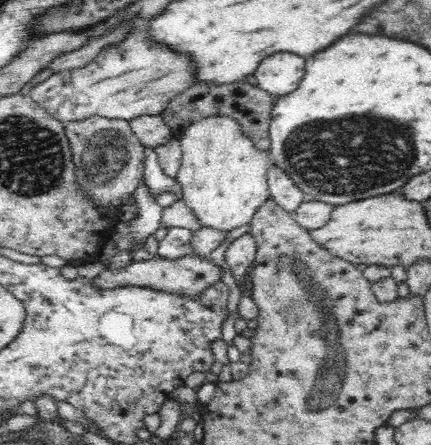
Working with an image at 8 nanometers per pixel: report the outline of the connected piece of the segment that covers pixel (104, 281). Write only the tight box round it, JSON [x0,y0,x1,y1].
[90,256,222,296]

